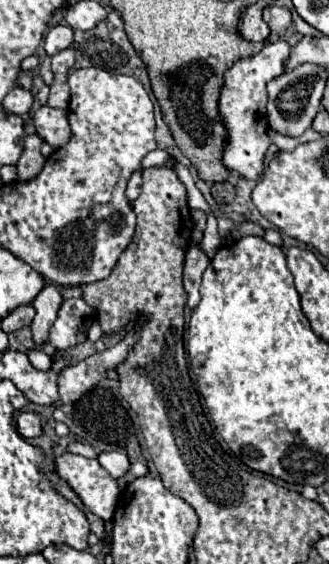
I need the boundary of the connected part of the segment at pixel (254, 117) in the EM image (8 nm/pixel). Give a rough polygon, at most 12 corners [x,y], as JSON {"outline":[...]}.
{"outline":[[279,38],[223,72],[221,162],[257,180],[271,144],[267,82],[291,46]]}

